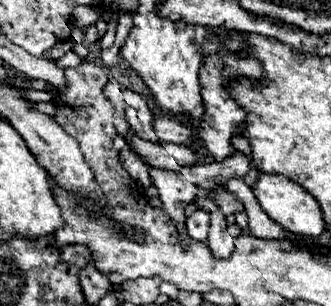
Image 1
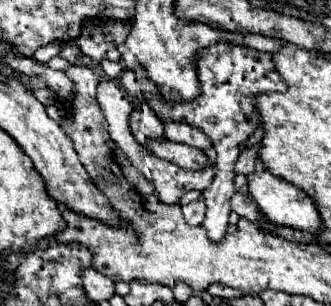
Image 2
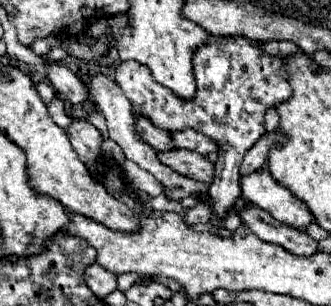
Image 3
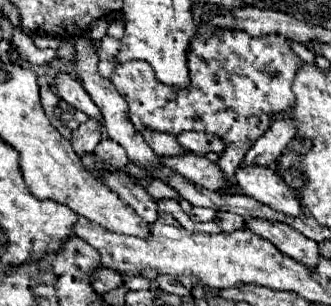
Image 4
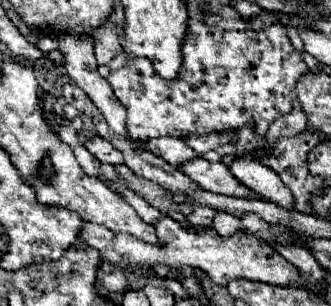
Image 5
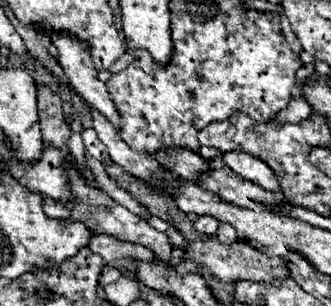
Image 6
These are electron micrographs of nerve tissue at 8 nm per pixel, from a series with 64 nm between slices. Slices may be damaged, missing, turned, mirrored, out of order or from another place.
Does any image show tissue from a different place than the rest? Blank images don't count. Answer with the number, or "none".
none

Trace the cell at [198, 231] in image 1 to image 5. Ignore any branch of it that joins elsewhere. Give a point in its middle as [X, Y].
[202, 217]

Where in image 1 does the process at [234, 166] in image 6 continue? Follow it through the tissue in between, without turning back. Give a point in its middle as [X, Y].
[284, 202]

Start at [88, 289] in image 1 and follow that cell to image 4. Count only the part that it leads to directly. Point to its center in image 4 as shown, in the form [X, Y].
[105, 281]

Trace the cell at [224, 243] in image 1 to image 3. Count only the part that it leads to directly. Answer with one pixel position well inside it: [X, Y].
[236, 82]

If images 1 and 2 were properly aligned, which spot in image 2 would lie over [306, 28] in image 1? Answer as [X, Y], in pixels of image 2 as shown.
[309, 27]

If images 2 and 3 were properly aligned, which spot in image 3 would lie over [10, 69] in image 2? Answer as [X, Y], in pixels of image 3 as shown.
[9, 64]

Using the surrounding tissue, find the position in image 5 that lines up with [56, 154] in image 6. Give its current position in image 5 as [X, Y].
[52, 148]

